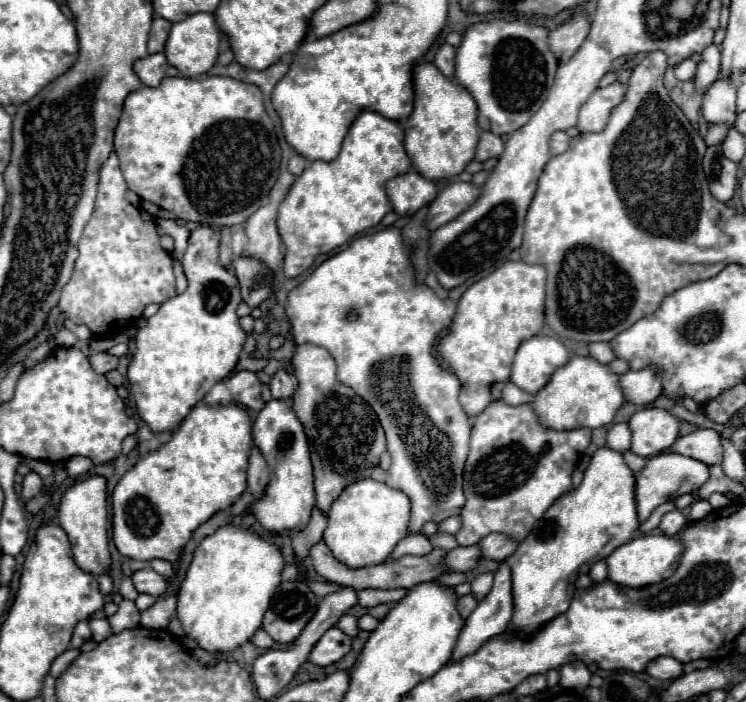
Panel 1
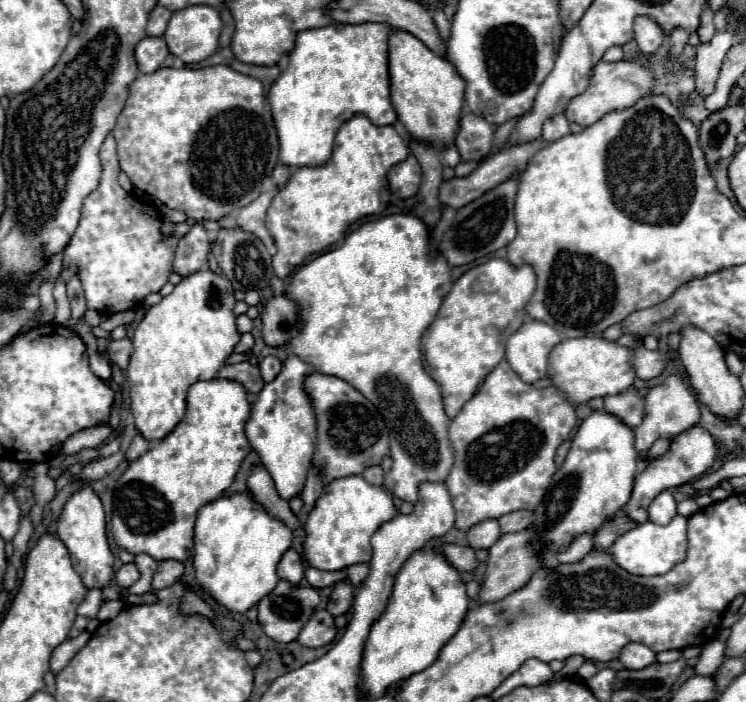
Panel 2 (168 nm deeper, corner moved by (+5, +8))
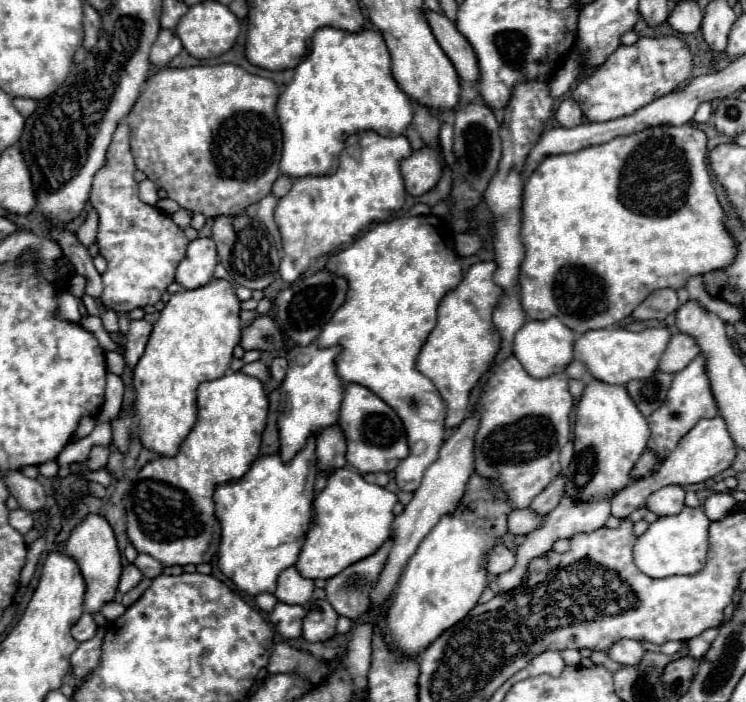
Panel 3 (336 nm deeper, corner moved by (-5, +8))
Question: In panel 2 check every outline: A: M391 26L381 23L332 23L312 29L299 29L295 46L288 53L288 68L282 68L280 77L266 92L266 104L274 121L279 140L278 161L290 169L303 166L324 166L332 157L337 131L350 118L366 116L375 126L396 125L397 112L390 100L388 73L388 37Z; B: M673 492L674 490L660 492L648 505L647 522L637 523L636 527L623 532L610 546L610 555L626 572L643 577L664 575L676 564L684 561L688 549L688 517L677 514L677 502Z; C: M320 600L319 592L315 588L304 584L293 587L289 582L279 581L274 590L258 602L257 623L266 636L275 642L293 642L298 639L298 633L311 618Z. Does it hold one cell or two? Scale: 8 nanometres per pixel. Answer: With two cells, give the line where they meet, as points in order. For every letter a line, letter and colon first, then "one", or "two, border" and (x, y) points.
A: one
B: two, border (676, 515), (664, 524), (648, 520)
C: one

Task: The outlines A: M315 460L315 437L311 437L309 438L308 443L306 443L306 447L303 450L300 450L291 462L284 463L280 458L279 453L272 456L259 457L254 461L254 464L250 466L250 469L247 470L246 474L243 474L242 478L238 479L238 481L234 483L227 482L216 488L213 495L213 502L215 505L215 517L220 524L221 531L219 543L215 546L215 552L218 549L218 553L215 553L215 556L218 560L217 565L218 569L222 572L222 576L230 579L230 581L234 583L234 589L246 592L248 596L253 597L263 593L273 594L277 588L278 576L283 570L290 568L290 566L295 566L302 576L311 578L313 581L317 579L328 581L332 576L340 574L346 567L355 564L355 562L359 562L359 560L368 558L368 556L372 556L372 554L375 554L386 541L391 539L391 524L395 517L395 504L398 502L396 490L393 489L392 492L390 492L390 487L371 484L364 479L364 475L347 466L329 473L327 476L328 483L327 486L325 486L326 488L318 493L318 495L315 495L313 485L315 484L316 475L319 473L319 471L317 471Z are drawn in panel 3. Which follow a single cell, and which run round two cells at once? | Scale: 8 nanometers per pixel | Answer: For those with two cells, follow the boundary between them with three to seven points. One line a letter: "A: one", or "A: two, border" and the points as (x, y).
A: two, border (315, 495), (312, 500), (310, 525), (305, 533), (305, 539), (299, 549), (295, 565)

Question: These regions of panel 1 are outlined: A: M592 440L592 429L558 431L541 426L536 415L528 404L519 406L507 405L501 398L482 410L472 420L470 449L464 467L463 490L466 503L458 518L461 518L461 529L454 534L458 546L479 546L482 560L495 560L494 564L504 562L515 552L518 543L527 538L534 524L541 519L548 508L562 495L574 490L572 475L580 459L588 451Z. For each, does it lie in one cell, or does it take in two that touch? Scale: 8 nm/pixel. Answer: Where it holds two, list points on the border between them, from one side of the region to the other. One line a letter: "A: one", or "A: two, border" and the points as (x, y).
A: two, border (518, 542), (504, 533), (493, 532), (488, 533), (475, 544)

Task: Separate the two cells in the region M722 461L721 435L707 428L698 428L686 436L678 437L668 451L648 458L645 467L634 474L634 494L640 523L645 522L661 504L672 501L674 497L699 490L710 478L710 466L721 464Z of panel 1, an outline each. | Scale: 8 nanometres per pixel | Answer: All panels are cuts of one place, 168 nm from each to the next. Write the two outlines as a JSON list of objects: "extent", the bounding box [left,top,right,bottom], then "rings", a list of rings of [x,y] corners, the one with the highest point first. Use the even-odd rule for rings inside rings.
[{"extent":[668,428,723,467],"rings":[[[698,428],[686,436],[678,437],[668,451],[695,458],[709,467],[723,461],[721,435],[707,428]]]},{"extent":[634,451,710,523],"rings":[[[663,451],[662,454],[648,458],[645,467],[634,474],[634,494],[640,523],[645,522],[651,516],[653,510],[661,504],[672,501],[674,497],[692,494],[699,490],[710,478],[709,468],[704,462],[671,451]]]}]

